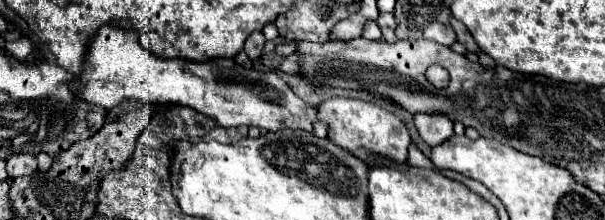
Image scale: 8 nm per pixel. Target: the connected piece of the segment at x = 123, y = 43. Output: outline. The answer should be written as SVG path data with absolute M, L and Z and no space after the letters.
M104 25L94 41L90 41L90 49L86 53L86 63L82 69L82 75L78 77L82 83L82 99L92 105L102 105L106 109L112 109L120 105L124 99L138 99L142 103L176 103L192 107L198 113L204 113L212 119L216 119L224 127L232 125L248 125L258 127L268 133L276 133L282 129L292 131L312 131L316 111L302 101L282 79L276 71L256 71L256 69L244 69L238 67L232 59L212 59L206 63L192 63L186 59L162 59L158 55L152 55L150 51L142 49L138 45L138 33L116 29L110 25Z

